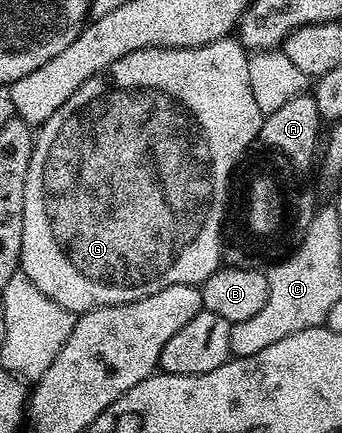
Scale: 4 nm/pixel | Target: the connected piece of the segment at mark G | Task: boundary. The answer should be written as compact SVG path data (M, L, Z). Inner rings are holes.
M235 36L219 38L216 42L211 42L207 46L150 46L149 48L141 48L137 52L129 52L125 56L121 56L121 60L117 60L100 74L95 74L89 80L85 80L85 84L81 84L81 88L77 88L77 92L73 92L73 96L69 96L69 100L65 100L65 104L61 104L61 108L57 108L57 112L53 112L53 116L49 116L49 120L41 123L33 138L29 172L25 180L25 208L23 209L23 235L21 236L19 265L23 275L38 290L45 292L45 296L49 296L49 300L61 304L61 308L72 312L96 310L102 306L124 306L126 302L141 300L145 296L153 296L157 292L161 292L161 288L169 288L169 284L181 284L182 282L190 286L201 284L213 271L220 269L221 242L216 240L215 234L218 231L224 231L225 226L219 217L222 216L227 202L229 203L229 193L223 187L223 177L229 174L231 163L241 161L245 155L243 153L250 148L251 141L254 143L258 139L259 129L265 117L257 108L257 100L253 100L253 92L249 89L248 57L248 51L244 50L243 46L239 43L238 37Z

